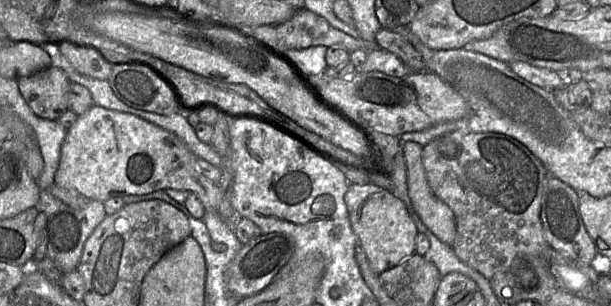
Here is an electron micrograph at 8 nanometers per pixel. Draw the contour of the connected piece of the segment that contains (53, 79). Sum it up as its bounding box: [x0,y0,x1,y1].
[17,65,71,120]

